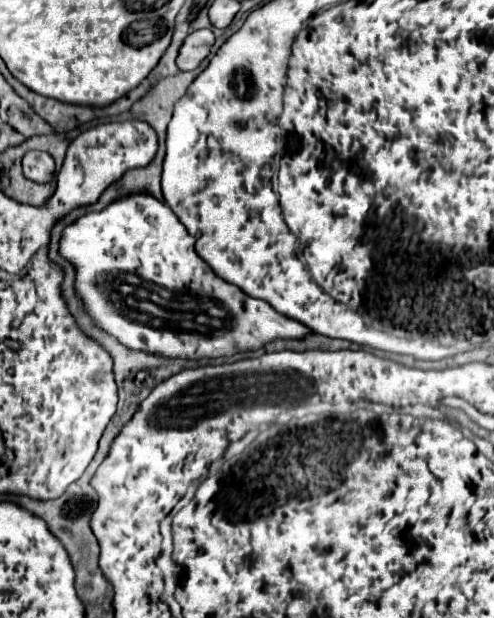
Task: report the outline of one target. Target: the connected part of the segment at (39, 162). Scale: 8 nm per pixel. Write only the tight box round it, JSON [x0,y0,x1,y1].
[22,151,55,183]

